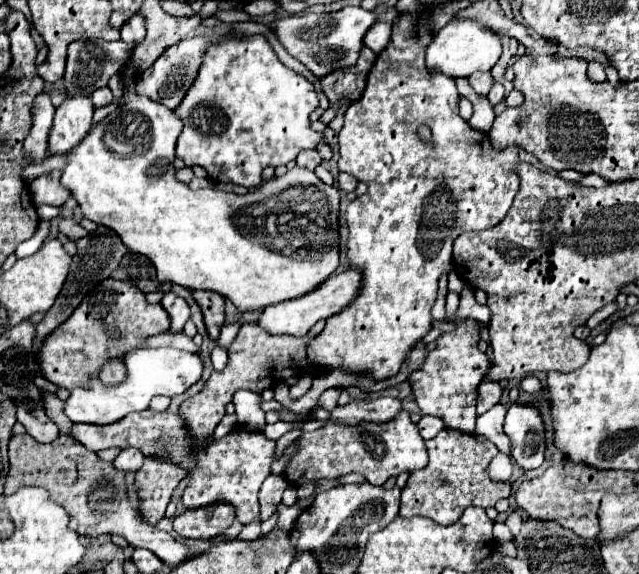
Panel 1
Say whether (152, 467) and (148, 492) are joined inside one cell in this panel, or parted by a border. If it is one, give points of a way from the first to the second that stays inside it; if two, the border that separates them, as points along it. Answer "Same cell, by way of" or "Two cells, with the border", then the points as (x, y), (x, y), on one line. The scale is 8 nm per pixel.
Same cell, by way of (152, 480)

